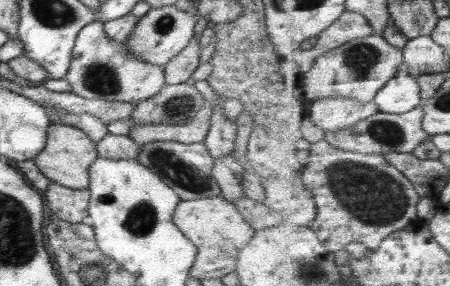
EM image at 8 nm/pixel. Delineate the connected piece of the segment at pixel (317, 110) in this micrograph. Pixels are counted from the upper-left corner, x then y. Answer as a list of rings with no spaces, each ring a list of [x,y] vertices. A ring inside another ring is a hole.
[[[331,97],[310,103],[313,119],[325,131],[337,131],[355,126],[380,111],[376,100],[363,103],[361,100],[345,97]]]

